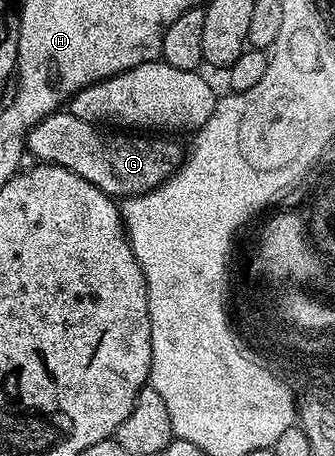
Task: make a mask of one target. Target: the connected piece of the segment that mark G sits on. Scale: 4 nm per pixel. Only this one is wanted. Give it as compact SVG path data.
M69 109L57 110L40 120L28 132L26 137L26 149L29 157L34 157L39 163L47 166L59 166L76 172L88 184L98 186L104 193L118 200L126 200L131 196L147 194L149 190L157 190L175 170L178 169L184 158L184 150L174 142L165 142L162 136L143 136L138 132L115 132L110 128L103 128L92 122L80 120Z

